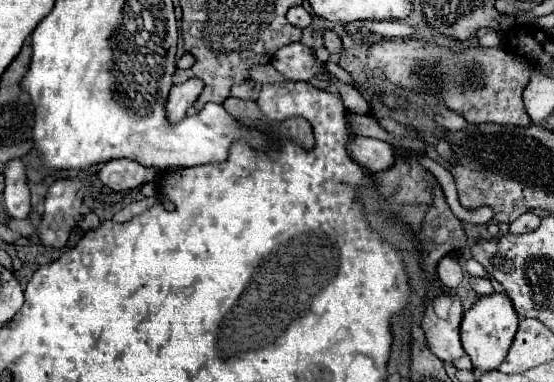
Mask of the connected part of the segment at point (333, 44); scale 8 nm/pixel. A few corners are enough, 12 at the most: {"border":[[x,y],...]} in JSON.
{"border":[[325,32],[325,48],[341,54],[343,44],[335,32]]}

